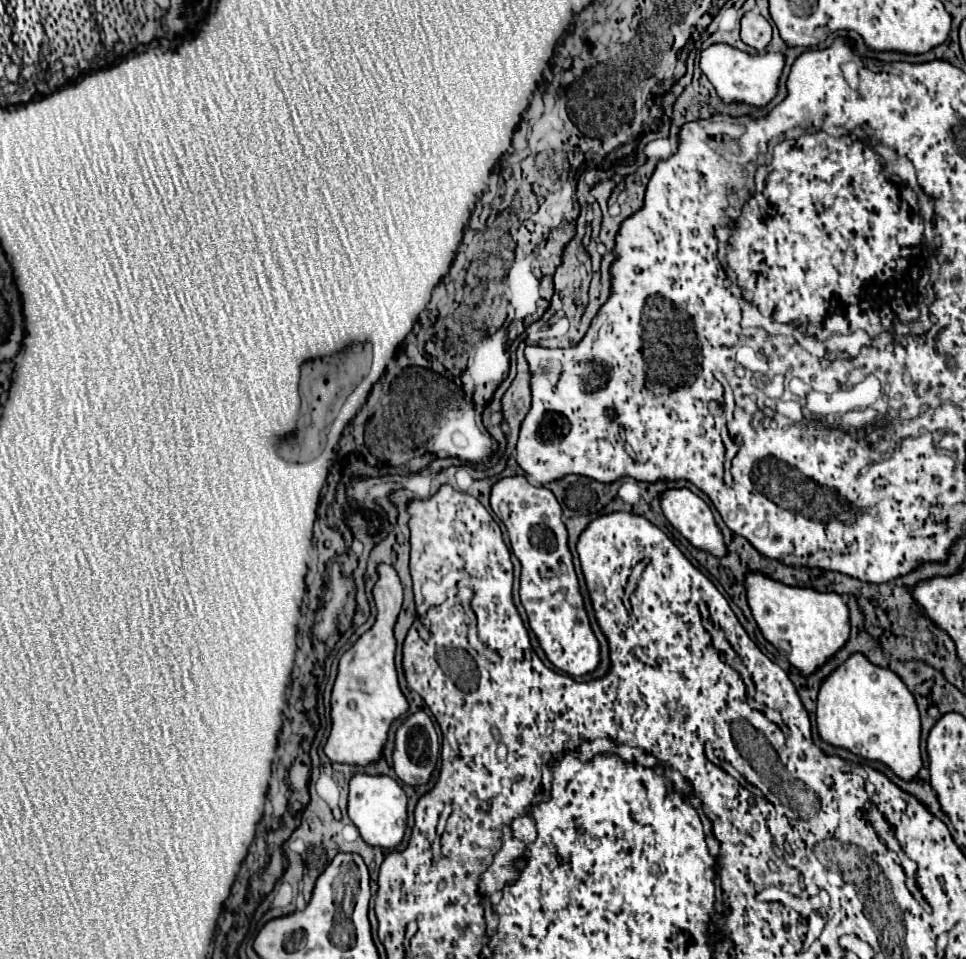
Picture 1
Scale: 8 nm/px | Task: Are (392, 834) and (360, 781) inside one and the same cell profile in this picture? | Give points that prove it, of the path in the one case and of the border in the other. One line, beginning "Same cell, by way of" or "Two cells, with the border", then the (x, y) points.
Same cell, by way of (382, 808)

